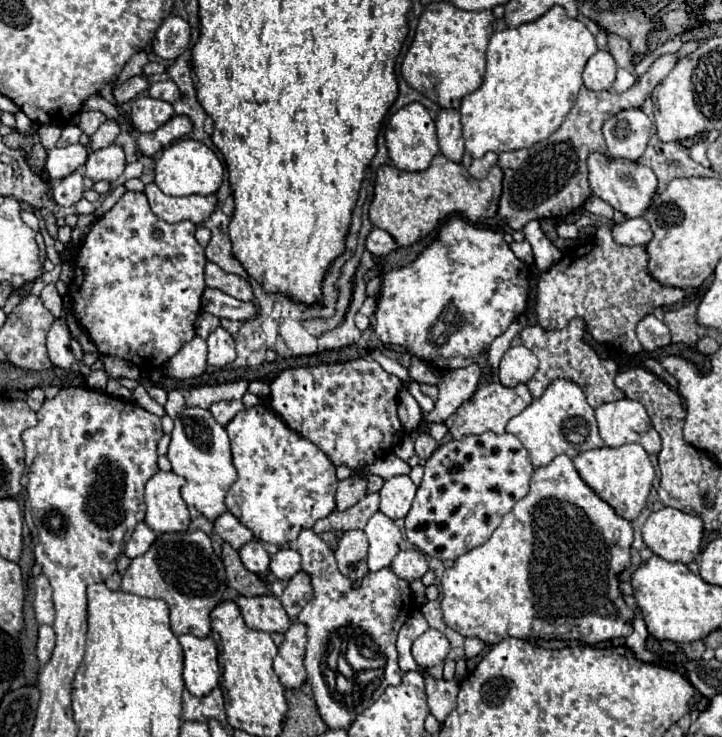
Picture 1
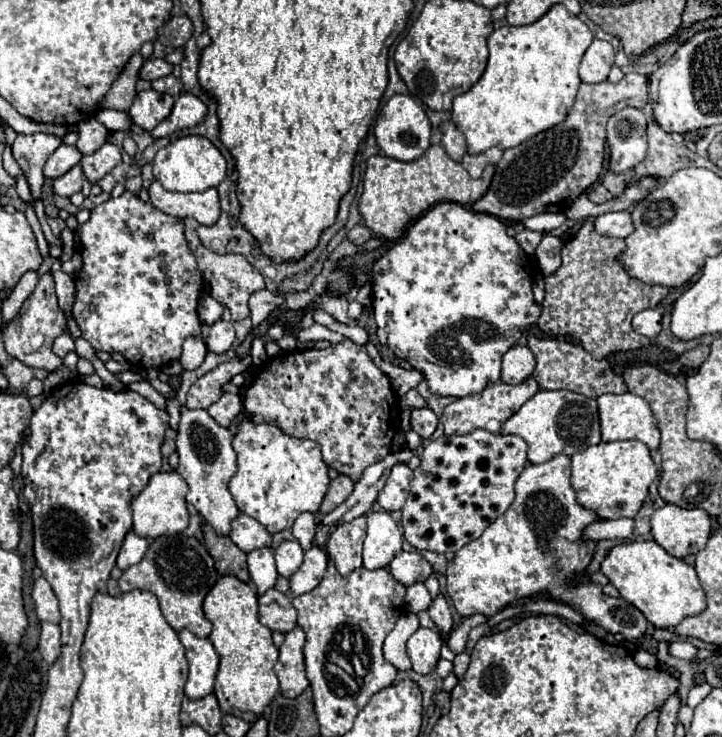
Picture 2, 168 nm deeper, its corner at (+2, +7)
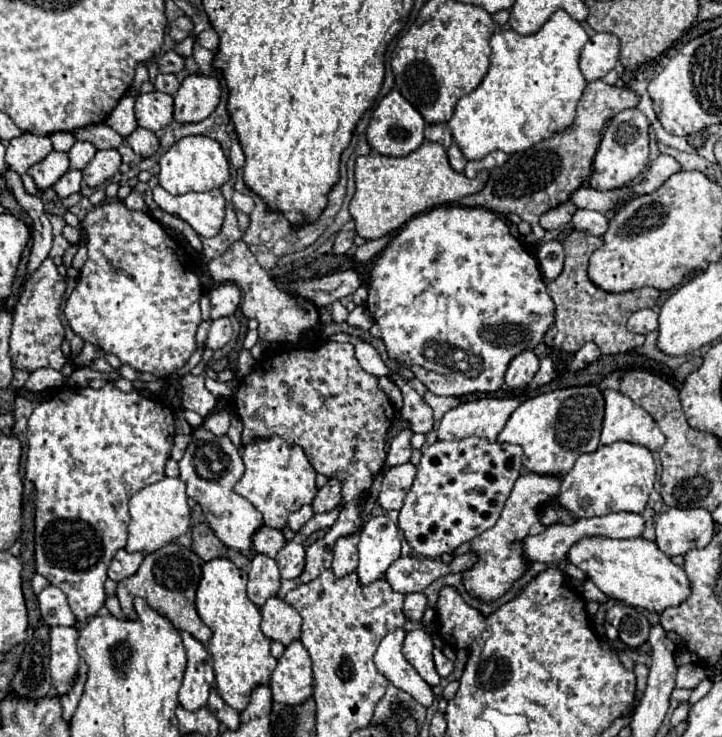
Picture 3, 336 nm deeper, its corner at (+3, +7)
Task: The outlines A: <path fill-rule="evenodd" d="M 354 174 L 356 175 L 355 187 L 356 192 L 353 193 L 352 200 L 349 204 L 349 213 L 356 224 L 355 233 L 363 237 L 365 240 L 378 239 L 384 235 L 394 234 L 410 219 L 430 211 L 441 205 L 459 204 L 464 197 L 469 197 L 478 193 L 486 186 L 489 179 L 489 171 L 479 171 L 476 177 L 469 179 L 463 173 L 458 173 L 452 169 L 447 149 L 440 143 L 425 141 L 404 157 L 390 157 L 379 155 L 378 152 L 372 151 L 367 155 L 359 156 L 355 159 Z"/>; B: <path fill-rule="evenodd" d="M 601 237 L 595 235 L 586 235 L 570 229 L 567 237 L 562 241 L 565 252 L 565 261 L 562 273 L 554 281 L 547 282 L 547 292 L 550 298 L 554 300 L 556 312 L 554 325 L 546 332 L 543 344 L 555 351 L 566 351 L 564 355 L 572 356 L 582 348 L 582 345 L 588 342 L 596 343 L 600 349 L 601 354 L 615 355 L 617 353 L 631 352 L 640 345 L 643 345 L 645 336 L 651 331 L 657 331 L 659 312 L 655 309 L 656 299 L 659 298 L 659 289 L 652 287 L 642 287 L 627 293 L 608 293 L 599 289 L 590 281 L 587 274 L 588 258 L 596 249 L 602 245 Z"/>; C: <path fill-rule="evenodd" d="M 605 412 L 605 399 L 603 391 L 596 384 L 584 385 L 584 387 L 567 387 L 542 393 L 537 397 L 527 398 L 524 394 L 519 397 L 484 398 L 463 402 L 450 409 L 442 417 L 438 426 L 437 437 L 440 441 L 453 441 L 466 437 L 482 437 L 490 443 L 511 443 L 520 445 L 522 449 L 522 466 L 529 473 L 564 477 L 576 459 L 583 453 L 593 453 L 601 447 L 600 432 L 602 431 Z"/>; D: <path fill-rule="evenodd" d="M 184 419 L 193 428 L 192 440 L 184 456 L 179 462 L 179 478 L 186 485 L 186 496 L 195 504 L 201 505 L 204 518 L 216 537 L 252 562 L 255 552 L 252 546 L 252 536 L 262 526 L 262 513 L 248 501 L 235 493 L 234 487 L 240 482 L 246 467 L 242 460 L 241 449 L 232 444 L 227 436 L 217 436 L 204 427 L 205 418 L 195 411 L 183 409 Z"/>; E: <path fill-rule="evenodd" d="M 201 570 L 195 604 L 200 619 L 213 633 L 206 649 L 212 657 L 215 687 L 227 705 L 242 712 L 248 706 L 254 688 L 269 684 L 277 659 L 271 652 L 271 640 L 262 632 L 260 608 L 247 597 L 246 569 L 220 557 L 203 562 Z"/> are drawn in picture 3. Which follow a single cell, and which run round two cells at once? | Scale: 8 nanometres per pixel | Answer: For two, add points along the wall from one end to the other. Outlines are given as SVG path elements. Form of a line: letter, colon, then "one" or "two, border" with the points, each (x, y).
A: one
B: two, border (654, 309), (652, 307), (639, 308), (627, 319), (626, 326), (632, 332), (645, 335)
C: two, border (526, 397), (509, 415), (505, 425), (496, 437), (497, 441)
D: one
E: one

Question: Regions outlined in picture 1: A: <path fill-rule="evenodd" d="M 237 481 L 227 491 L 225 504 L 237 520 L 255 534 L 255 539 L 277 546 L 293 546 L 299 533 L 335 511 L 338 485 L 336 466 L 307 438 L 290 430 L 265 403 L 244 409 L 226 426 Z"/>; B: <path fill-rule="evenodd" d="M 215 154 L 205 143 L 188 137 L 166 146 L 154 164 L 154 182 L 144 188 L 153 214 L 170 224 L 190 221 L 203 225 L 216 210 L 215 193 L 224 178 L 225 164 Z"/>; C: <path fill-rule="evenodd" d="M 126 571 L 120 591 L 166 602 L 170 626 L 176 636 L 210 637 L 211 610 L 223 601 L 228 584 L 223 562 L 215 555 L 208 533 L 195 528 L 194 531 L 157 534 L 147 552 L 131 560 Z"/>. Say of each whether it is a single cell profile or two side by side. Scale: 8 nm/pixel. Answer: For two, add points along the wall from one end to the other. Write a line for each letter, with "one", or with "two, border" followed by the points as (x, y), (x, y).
A: one
B: two, border (153, 183), (168, 195), (214, 194)
C: one

